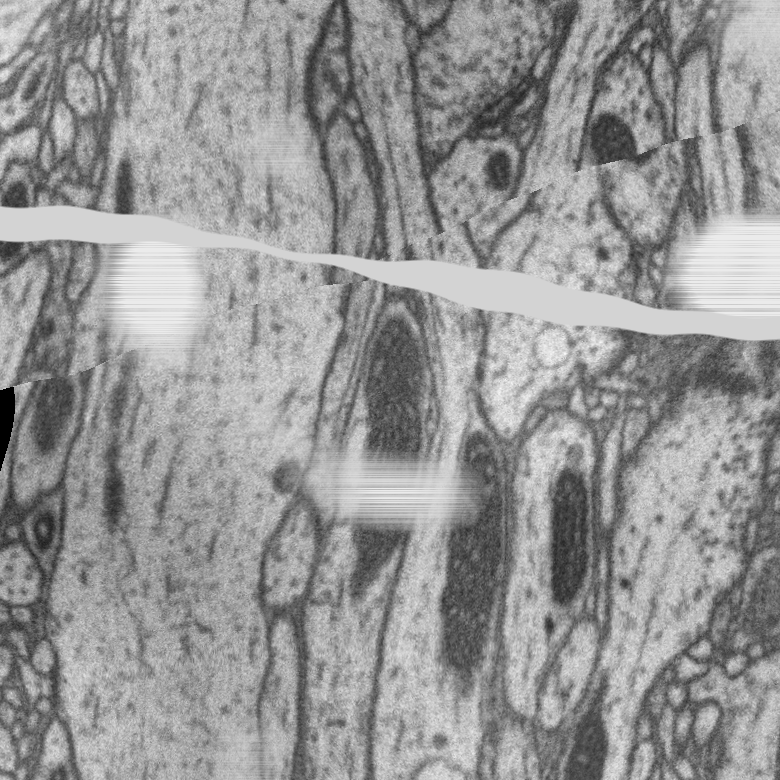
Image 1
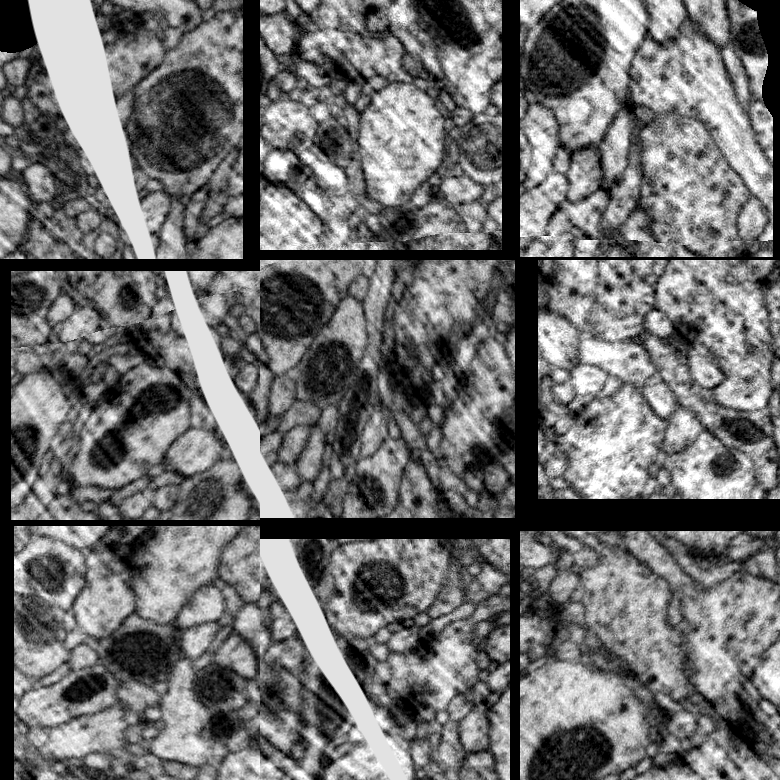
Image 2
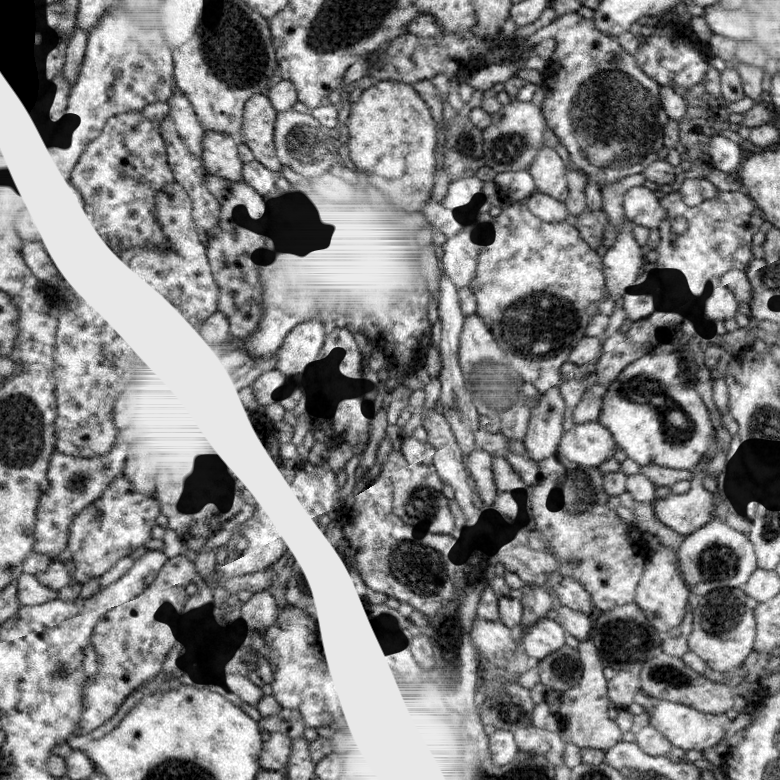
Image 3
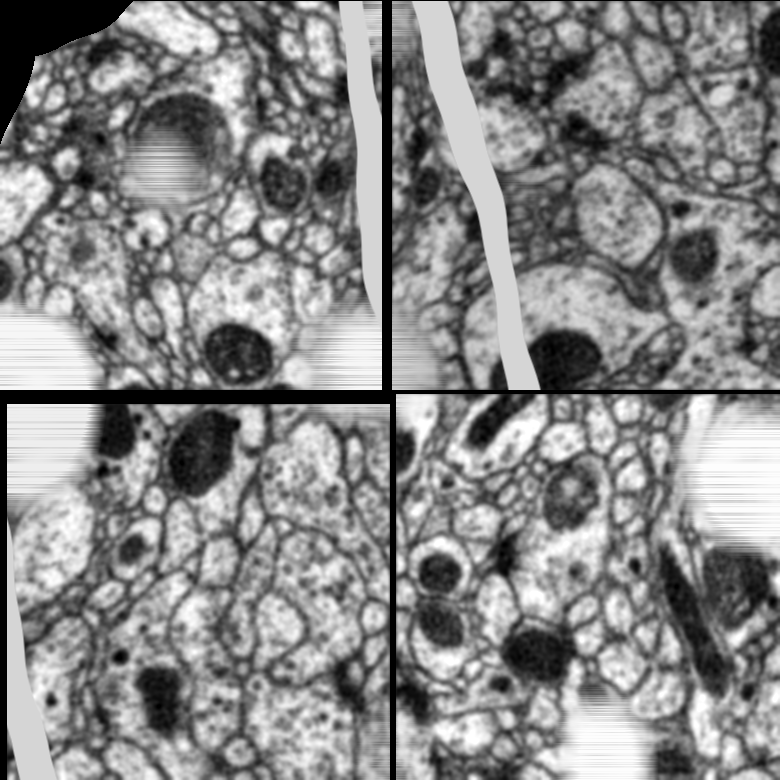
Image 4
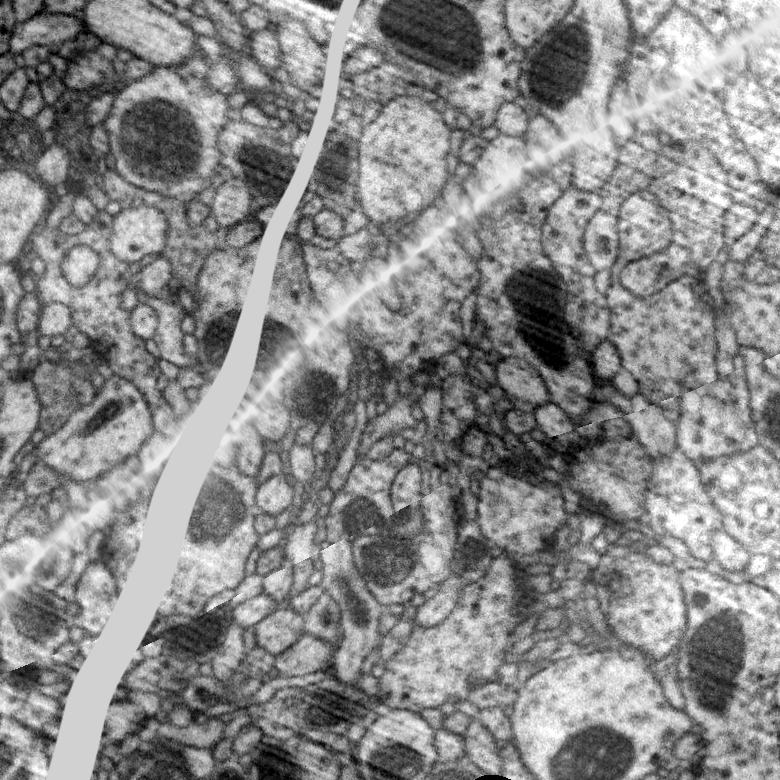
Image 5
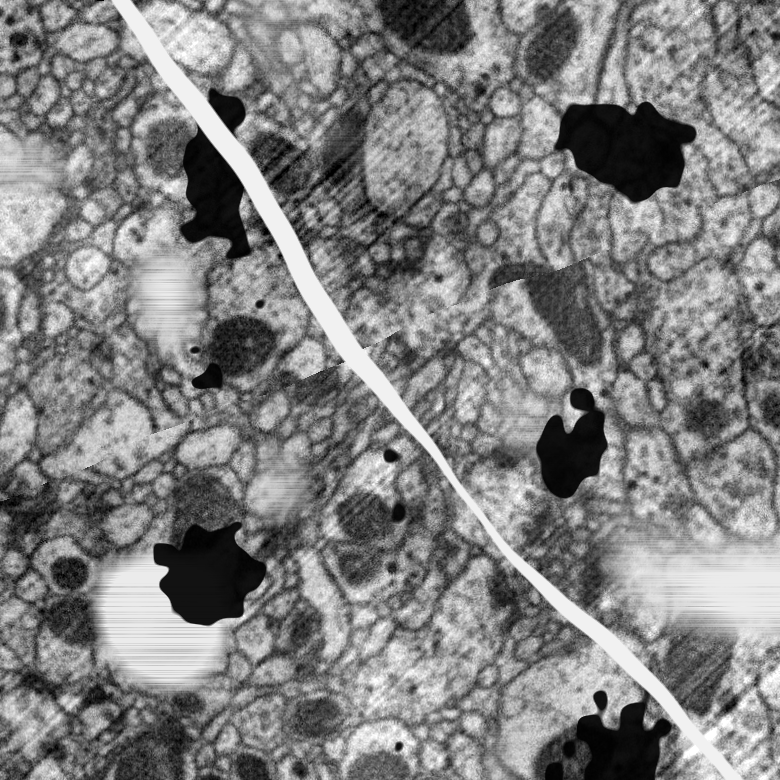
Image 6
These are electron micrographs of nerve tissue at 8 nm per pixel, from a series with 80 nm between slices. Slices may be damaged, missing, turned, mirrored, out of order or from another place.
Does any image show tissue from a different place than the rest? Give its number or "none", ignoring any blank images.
1

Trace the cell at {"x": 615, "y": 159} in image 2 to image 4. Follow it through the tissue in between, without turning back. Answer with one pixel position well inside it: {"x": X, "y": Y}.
{"x": 253, "y": 520}

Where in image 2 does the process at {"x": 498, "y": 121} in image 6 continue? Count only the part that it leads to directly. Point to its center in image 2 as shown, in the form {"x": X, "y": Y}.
{"x": 490, "y": 145}

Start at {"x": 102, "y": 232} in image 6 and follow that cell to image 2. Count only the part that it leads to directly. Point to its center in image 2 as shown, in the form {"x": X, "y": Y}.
{"x": 127, "y": 298}

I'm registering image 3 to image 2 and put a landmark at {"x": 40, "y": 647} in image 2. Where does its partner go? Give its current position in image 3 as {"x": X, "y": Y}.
{"x": 717, "y": 636}

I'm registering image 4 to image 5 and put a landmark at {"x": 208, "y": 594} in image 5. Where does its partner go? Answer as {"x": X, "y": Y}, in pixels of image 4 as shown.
{"x": 572, "y": 597}

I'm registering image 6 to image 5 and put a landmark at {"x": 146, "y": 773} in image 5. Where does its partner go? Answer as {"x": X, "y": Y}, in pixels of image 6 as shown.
{"x": 125, "y": 773}

